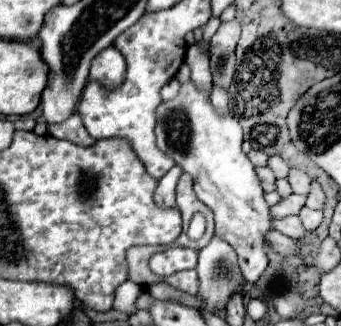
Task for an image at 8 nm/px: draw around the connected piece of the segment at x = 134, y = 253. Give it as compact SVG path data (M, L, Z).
M134 245L126 251L126 261L128 261L128 279L138 283L138 285L150 285L160 281L160 277L156 277L154 273L150 273L148 269L148 257L160 249L166 247L152 247L152 245Z

